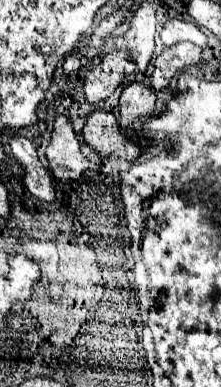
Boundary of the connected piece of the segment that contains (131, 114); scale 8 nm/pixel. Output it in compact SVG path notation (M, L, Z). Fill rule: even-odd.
M131 82L123 88L123 94L119 98L119 114L123 122L129 122L129 118L147 118L153 114L155 108L155 92L147 88L145 84Z

